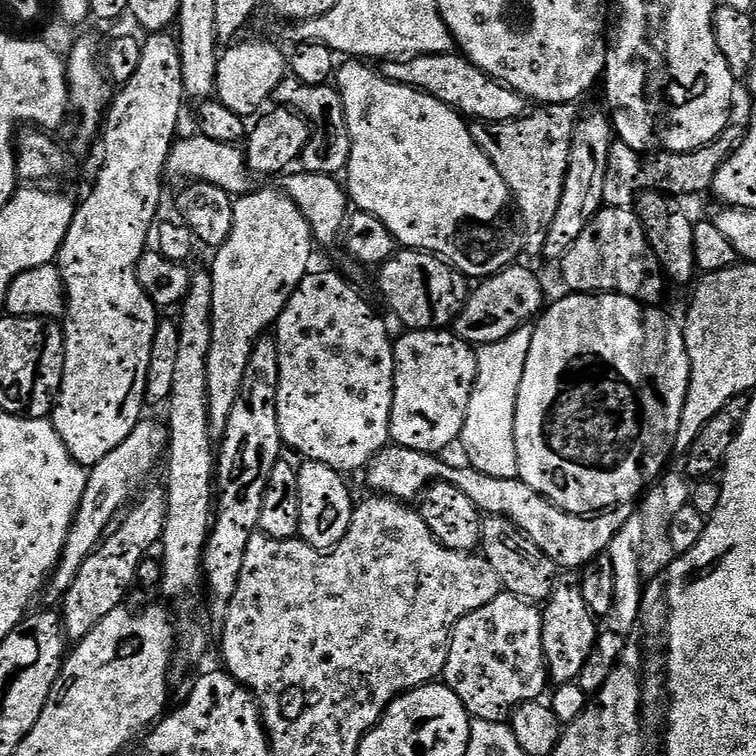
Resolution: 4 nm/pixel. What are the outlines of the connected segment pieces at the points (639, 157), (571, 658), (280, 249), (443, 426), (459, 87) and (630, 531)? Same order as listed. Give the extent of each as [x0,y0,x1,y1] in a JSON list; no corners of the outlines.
[[604,123,746,208],[542,574,598,685],[206,190,314,437],[390,328,476,453],[382,51,530,122],[607,472,692,634]]

